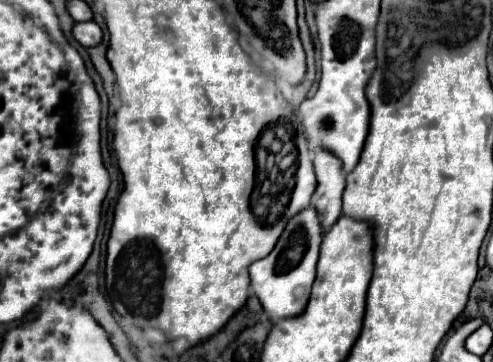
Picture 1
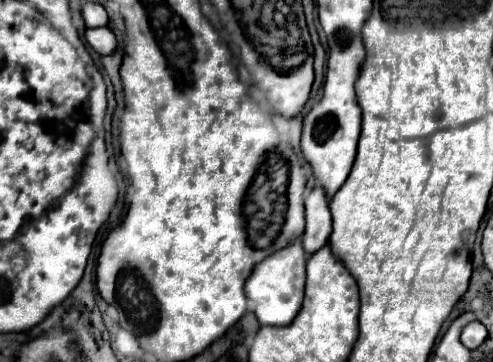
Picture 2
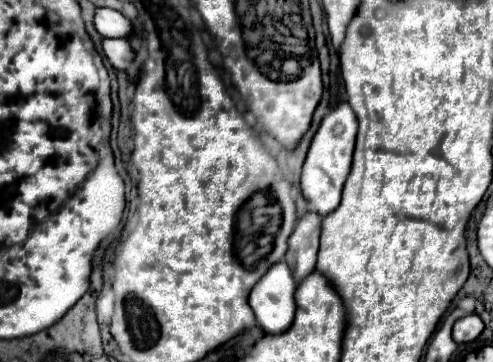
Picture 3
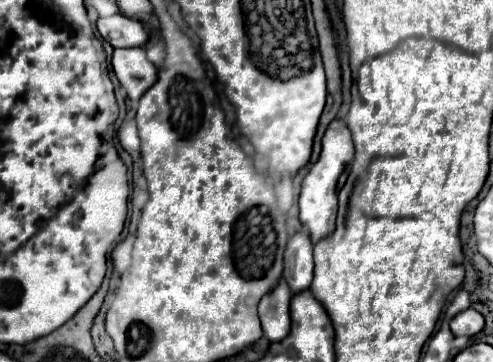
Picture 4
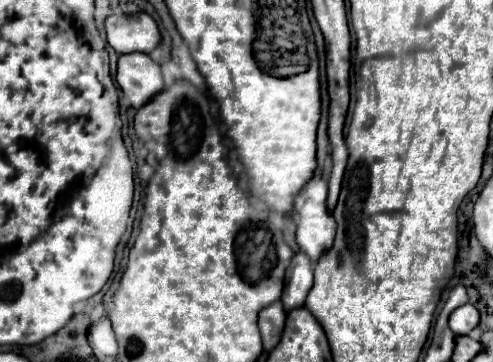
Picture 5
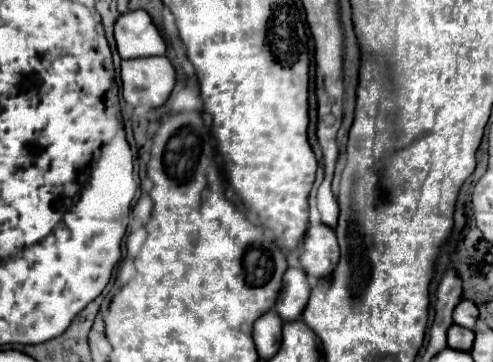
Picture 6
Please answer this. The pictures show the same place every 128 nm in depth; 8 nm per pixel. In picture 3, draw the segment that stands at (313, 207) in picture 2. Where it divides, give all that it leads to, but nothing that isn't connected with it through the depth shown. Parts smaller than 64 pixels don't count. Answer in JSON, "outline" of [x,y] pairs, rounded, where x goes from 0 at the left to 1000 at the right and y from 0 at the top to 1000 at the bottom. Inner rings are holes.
{"outline":[[[621,580],[609,597],[600,635],[584,663],[588,685],[576,713],[596,718],[592,751],[604,779],[641,740],[641,707],[645,707],[645,685],[649,685],[649,619],[653,619],[649,597],[633,580]]]}

